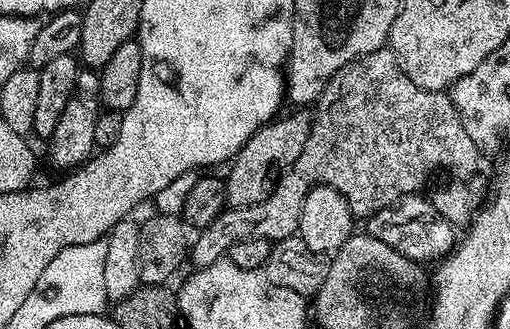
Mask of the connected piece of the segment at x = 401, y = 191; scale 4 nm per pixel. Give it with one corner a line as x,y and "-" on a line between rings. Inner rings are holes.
389,46
382,47
379,51
368,53
364,57
360,57
356,61
352,61
348,65
337,68
331,74
330,80
326,88
322,90
318,96
316,104
318,112
312,115
310,125
310,136
308,141
302,144
302,152
300,157
296,157
289,164
291,167
286,172
277,176
274,184
274,191
265,199
256,205
248,205
247,207
227,206
220,217
216,217
216,221
212,221
212,225
201,228
197,232
196,238
193,240
192,246
188,252
189,262
195,268
207,267
212,265
218,259
223,258
229,252
232,245
236,245
236,241
244,241
245,239
268,239
277,241
279,239
287,239
289,235
298,234
298,222
300,221
300,209
304,209
304,197
308,197
308,193
312,187
331,187
340,192
348,201
350,212
354,214
355,220
365,221
371,215
377,213
380,209
390,207
393,203
404,198
406,195
418,195
421,187
433,177
437,171
470,171
478,163
480,152
476,141
472,141
472,137
468,137
468,129
464,129
460,113
456,113
456,105
452,105
449,94
446,91
429,91
428,89
420,89
420,85
412,82
412,77
408,77
408,73
404,73
402,62
396,57
396,53
391,51

